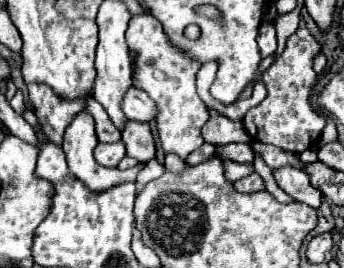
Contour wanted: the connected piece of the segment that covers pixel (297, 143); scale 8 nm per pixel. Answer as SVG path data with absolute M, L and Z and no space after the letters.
M304 27L288 37L284 53L262 75L262 81L268 89L266 99L260 105L252 107L242 121L248 135L254 141L270 143L292 153L302 153L304 149L310 149L318 141L326 125L326 119L320 113L316 113L310 105L310 91L316 81L312 59L318 51L320 51L318 41Z

